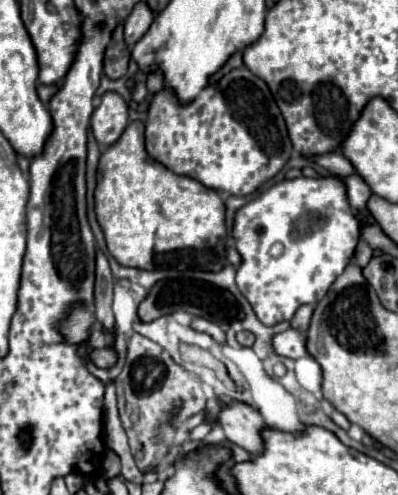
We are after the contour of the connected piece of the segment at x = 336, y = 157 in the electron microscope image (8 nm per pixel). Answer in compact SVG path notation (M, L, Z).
M331 152L331 154L323 154L323 156L315 156L313 158L319 166L323 166L323 168L327 168L331 174L335 174L335 176L343 176L343 178L347 178L347 176L353 176L355 174L355 168L353 168L353 164L343 156L343 154L339 154L339 152Z

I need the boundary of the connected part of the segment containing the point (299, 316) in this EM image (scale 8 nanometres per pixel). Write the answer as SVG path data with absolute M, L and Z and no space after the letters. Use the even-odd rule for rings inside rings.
M301 306L295 312L295 316L291 320L291 326L297 328L297 330L301 330L301 332L307 332L309 322L311 322L311 316L313 316L313 310L315 310L315 306Z

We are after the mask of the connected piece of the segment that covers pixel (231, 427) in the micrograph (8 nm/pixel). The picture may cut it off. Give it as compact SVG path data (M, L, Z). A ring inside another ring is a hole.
M235 402L233 406L223 408L217 420L221 422L229 442L245 448L251 456L263 454L261 432L267 428L267 424L255 408Z

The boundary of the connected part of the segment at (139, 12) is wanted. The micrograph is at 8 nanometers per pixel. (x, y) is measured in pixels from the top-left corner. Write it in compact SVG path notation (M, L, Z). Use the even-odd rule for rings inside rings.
M139 2L125 20L125 42L129 46L133 46L149 30L153 18L155 18L155 14L147 6L147 2Z

